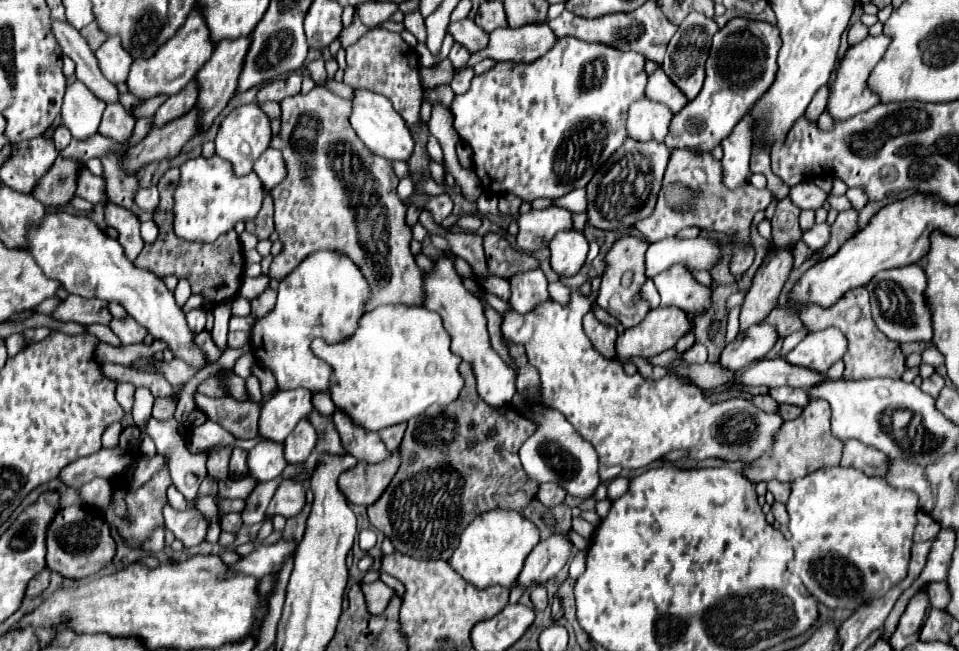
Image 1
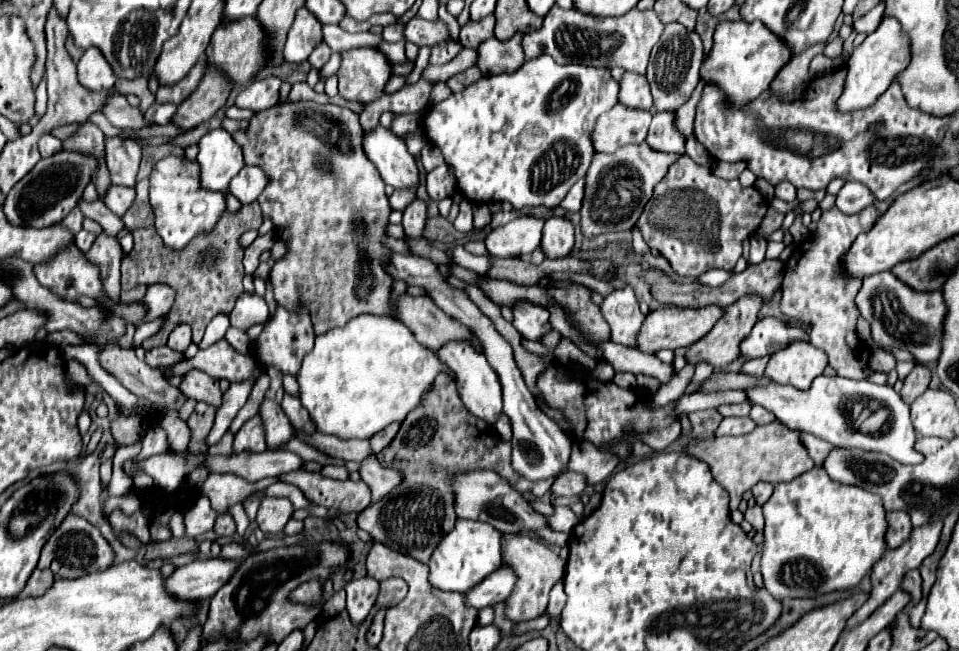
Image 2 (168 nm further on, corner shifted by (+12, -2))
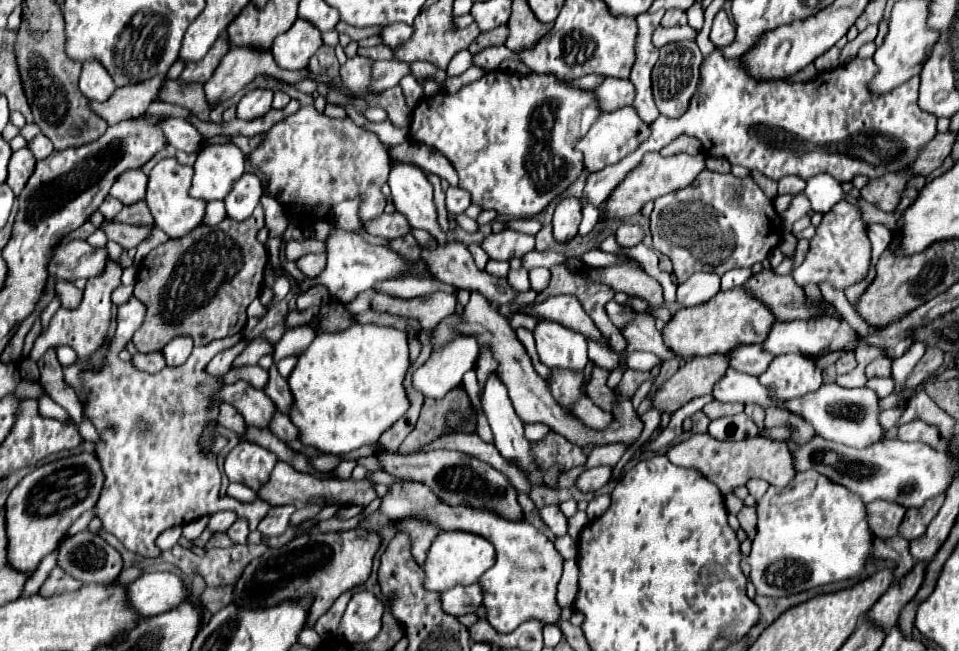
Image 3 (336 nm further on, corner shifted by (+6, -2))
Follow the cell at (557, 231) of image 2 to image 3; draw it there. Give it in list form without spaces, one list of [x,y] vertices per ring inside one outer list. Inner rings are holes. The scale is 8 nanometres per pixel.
[[[564,197],[554,209],[554,239],[558,243],[570,241],[578,233],[582,219],[582,203],[576,197]]]

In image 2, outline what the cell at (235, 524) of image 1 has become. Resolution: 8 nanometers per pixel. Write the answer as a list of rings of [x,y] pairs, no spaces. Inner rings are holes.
[[[218,515],[216,523],[214,523],[214,533],[218,537],[232,537],[236,533],[236,523],[234,523],[232,515]]]

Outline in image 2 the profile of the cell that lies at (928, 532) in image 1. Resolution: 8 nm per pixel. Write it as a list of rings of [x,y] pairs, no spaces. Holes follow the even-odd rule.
[[[890,511],[888,513],[888,535],[886,535],[888,547],[890,549],[898,547],[910,537],[910,533],[912,533],[912,523],[908,515],[904,515],[904,511]]]

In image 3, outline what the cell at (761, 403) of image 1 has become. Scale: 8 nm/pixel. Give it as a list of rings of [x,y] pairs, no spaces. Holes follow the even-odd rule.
[[[712,401],[708,405],[704,405],[704,413],[706,417],[712,421],[712,419],[720,419],[720,417],[726,417],[726,415],[734,415],[740,411],[742,405],[736,405],[736,403],[718,403],[718,401]]]

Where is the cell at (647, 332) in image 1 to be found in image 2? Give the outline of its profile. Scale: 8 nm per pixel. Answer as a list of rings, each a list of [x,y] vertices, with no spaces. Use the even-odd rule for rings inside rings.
[[[666,305],[660,309],[654,309],[646,315],[638,335],[636,335],[636,347],[644,353],[656,353],[660,349],[678,349],[678,347],[690,347],[696,343],[696,339],[702,339],[714,323],[720,319],[720,313],[724,309],[712,305],[712,307],[702,307],[702,309],[680,309],[674,305]]]

